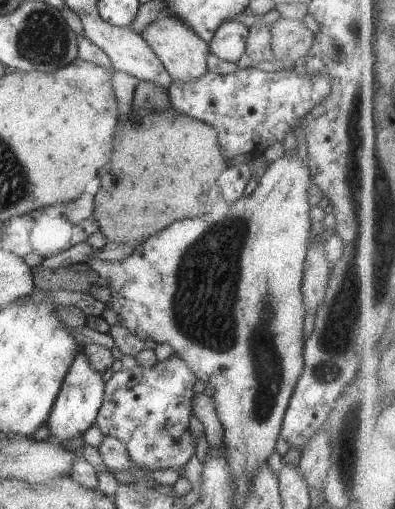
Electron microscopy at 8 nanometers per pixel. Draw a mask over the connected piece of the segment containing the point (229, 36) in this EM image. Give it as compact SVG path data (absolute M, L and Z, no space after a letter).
M225 21L208 42L210 53L226 62L236 64L244 55L249 28L239 21Z

